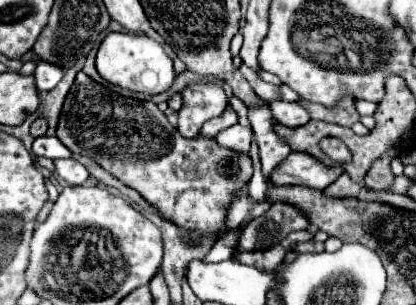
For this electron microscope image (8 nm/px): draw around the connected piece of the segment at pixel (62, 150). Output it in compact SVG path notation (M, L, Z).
M37 137L33 141L33 153L37 157L49 157L49 159L61 159L61 157L71 157L71 151L57 139L57 137Z

